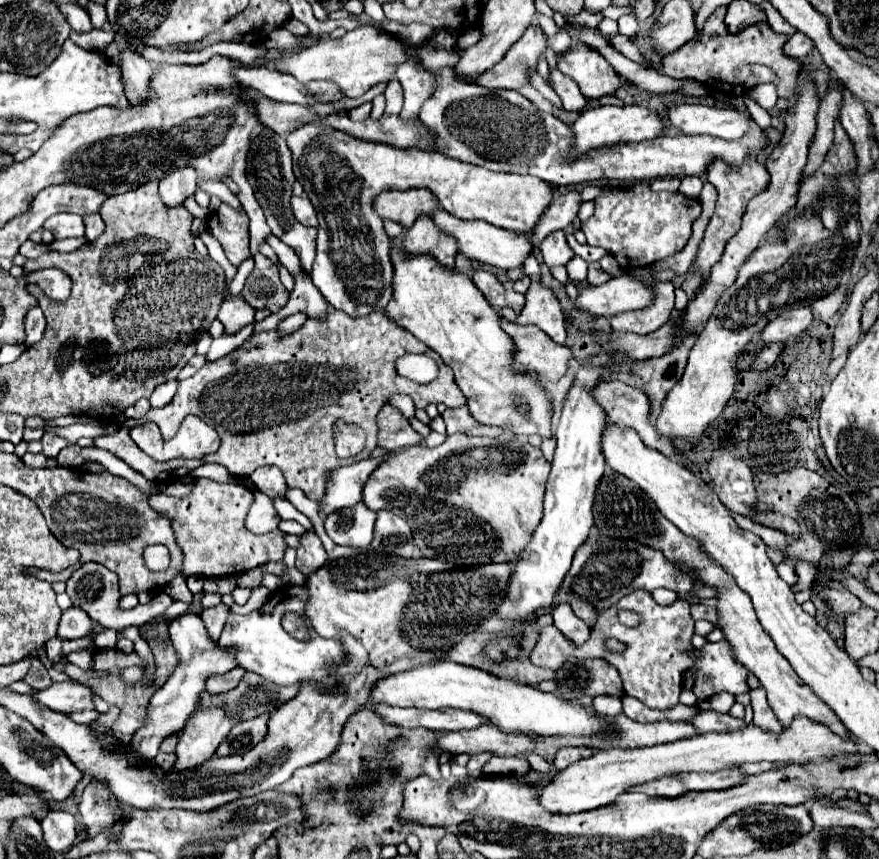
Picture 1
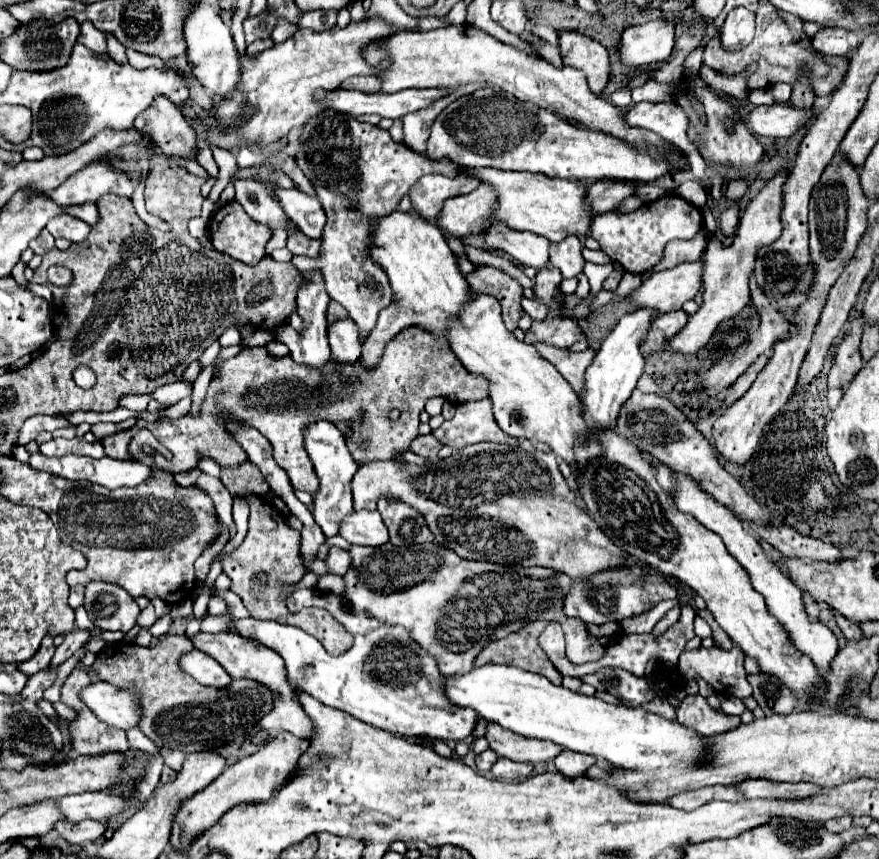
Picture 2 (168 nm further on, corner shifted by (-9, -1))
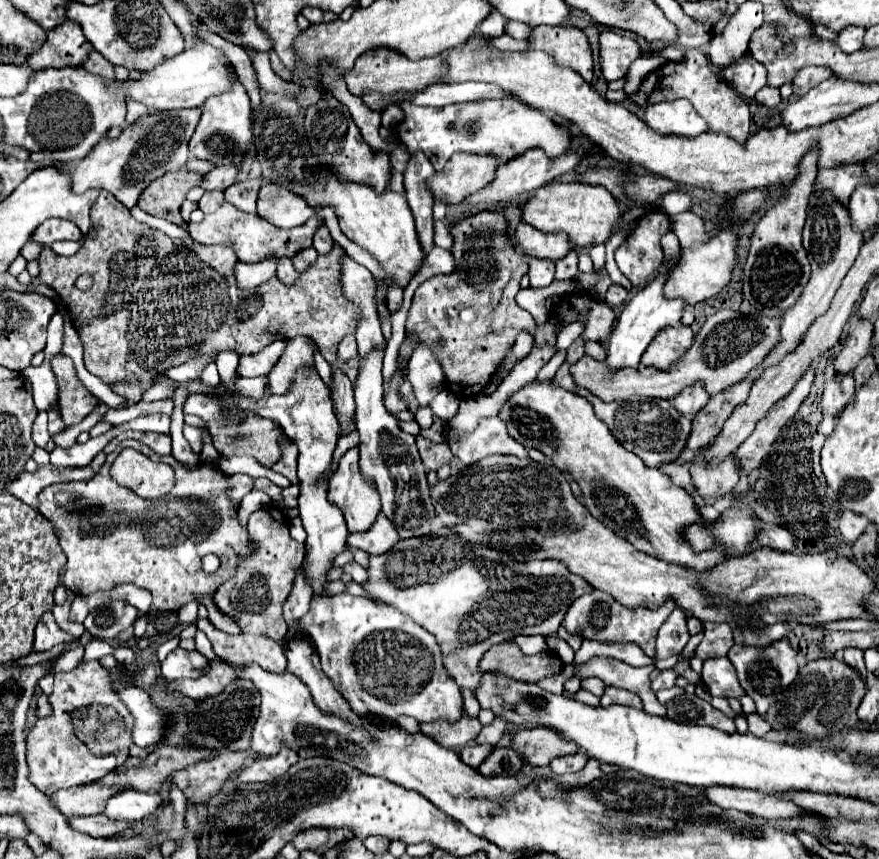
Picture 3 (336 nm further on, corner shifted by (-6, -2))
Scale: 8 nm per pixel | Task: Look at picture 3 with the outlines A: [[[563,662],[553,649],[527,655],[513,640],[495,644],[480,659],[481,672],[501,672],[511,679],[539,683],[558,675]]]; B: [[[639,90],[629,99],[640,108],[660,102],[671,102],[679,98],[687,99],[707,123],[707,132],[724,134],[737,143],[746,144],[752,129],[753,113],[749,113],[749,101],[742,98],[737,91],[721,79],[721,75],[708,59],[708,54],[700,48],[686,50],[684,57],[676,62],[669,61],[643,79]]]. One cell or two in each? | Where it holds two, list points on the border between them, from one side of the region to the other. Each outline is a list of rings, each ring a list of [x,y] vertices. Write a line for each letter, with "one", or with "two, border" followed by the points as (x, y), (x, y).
A: one
B: one

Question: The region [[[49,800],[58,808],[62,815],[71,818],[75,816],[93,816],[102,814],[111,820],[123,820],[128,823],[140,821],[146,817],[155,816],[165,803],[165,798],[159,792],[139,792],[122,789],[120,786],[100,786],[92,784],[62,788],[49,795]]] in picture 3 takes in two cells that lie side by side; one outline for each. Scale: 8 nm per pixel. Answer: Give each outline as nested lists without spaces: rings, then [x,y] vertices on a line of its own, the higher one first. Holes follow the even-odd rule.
[[[92,784],[62,788],[49,795],[49,800],[62,815],[93,816],[102,814],[107,799],[122,792],[120,786],[100,786]]]
[[[123,789],[112,795],[104,805],[102,815],[111,820],[123,820],[128,823],[155,816],[165,803],[159,792],[139,792]]]

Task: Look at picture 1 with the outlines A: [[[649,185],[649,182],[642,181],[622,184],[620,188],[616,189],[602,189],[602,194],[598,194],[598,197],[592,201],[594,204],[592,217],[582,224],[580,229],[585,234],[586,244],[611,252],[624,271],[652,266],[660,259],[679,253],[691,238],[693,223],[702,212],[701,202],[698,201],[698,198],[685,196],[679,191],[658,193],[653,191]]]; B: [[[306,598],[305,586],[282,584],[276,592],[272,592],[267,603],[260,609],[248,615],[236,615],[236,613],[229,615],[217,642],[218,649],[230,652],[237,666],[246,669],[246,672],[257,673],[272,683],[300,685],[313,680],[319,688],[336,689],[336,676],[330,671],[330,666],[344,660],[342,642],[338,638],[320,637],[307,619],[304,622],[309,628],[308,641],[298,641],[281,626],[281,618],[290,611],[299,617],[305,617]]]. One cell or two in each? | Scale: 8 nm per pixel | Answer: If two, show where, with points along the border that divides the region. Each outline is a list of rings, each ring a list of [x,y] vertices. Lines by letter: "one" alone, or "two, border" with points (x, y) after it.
A: one
B: one

